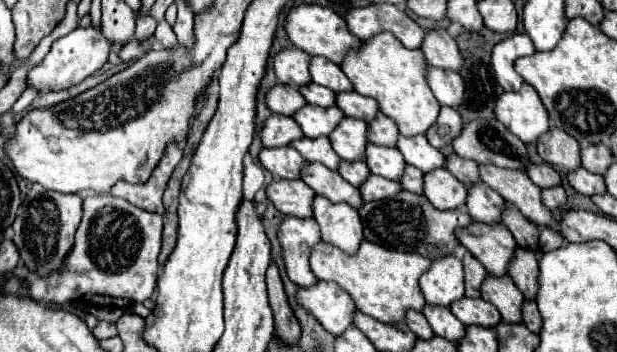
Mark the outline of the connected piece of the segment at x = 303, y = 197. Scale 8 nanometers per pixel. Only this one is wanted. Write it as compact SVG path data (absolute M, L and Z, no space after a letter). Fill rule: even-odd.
M274 178L266 188L266 196L280 214L292 214L298 218L312 216L310 202L314 192L310 192L310 188L306 188L300 180Z

